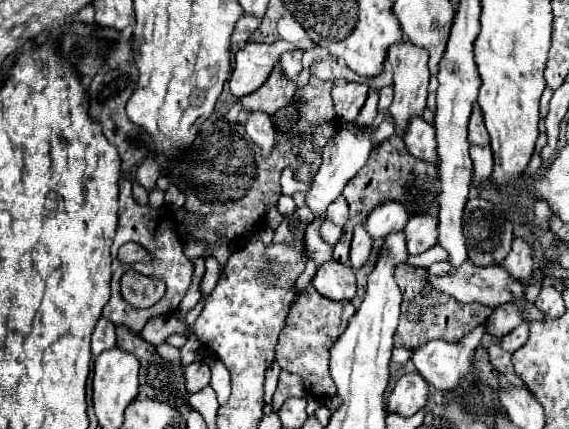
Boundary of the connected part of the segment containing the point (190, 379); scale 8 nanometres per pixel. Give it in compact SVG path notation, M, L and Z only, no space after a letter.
M200 362L188 364L188 366L184 366L184 380L186 380L188 394L194 394L194 392L202 390L204 386L208 386L210 368L206 364L200 364Z

